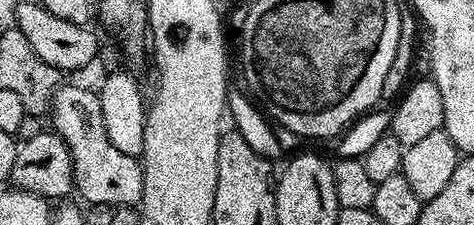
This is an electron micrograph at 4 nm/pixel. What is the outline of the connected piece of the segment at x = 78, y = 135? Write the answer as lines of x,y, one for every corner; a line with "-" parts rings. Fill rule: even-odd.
62,84
53,97
51,118
53,117
52,132
61,136
63,143
71,151
73,164
73,184
76,192
89,205
131,205
136,206
143,195
143,171
138,158
123,155
123,151
111,144
107,139
107,127
103,127
103,107
99,107
99,99
94,90
84,89
81,85

